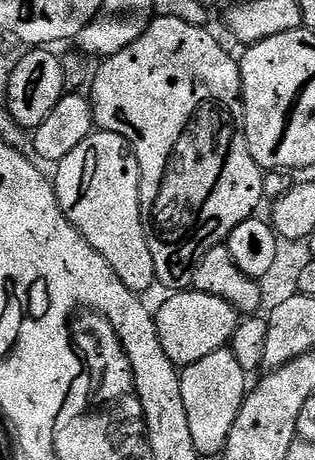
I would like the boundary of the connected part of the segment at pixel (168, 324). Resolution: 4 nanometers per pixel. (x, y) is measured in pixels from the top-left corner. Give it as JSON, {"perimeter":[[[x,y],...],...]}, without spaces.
{"perimeter":[[[192,290],[166,296],[169,297],[162,302],[161,309],[155,312],[159,346],[163,346],[163,354],[167,354],[178,369],[199,362],[199,358],[207,358],[207,354],[215,354],[232,341],[239,323],[239,313],[223,302],[223,298]]]}

